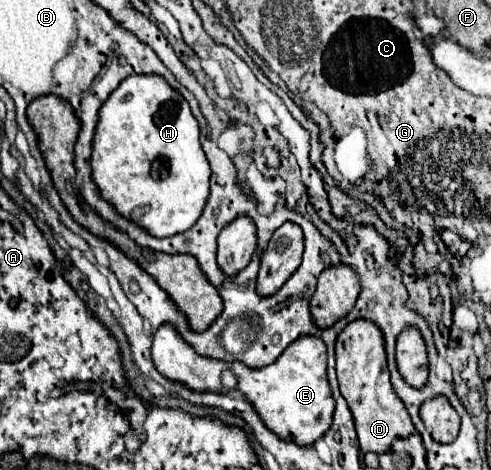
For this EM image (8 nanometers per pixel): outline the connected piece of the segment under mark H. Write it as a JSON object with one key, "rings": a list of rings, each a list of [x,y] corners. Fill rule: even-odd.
{"rings":[[[159,75],[127,77],[101,105],[91,143],[91,179],[113,209],[145,229],[151,237],[171,237],[187,231],[199,219],[209,197],[209,163],[199,143],[199,125],[187,101]]]}

